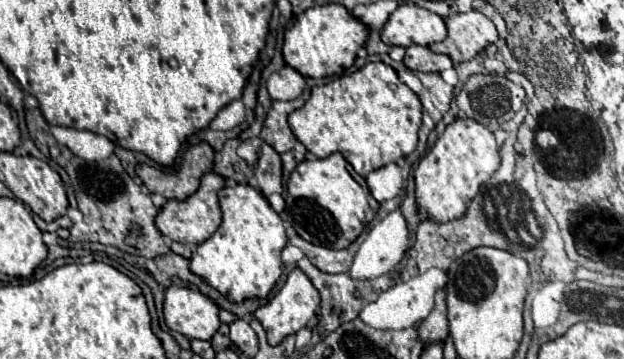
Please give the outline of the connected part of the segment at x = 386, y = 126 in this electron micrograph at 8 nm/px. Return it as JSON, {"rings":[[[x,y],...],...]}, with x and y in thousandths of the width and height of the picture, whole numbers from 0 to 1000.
{"rings":[[[590,175],[566,203],[537,214],[527,231],[505,240],[487,298],[462,320],[462,343],[478,393],[506,437],[519,443],[532,426],[548,426],[567,476],[587,493],[593,476],[609,471],[622,454],[635,454],[657,432],[670,398],[670,359],[676,348],[676,292],[663,253],[657,253],[625,181]]]}

